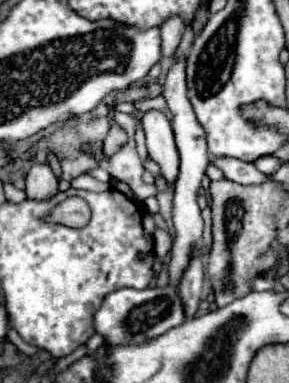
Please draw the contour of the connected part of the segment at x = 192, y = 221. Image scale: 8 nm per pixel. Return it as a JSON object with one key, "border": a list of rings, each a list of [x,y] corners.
{"border":[[[177,60],[175,66],[171,68],[165,84],[163,84],[163,96],[169,104],[169,110],[173,112],[173,132],[175,132],[175,142],[179,150],[179,178],[175,184],[175,198],[173,198],[173,224],[175,224],[175,238],[173,238],[173,248],[171,248],[171,262],[169,262],[169,276],[171,276],[171,286],[179,284],[179,278],[189,264],[189,256],[193,246],[199,244],[201,232],[203,232],[203,218],[201,210],[197,206],[197,194],[201,188],[201,178],[205,176],[205,168],[209,166],[209,152],[207,152],[207,140],[205,140],[205,130],[199,124],[199,120],[193,114],[193,106],[189,106],[187,98],[187,86],[185,86],[185,60]]]}

